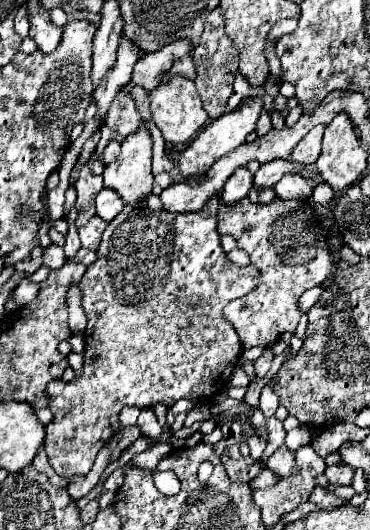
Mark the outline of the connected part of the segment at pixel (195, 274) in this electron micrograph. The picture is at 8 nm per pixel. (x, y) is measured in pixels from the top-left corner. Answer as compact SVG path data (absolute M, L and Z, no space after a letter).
M212 196L212 200L208 200L208 204L198 210L198 212L186 212L186 214L172 214L172 212L164 212L164 210L150 210L150 208L124 208L114 220L110 220L108 228L104 230L102 236L102 244L98 248L98 260L94 264L88 266L80 288L82 288L82 308L88 316L88 326L84 330L84 342L86 342L86 350L84 350L84 374L76 376L72 382L62 382L62 380L54 380L48 386L48 396L50 396L50 410L54 414L54 422L50 422L46 426L46 440L44 440L44 448L48 454L48 460L52 464L52 468L64 476L64 478L72 478L74 474L88 474L96 454L100 452L102 446L108 444L108 440L118 432L118 414L122 410L122 406L136 406L136 408L152 408L154 404L162 402L164 406L174 406L180 398L188 398L192 402L208 402L214 396L218 396L230 382L232 370L236 366L236 362L242 356L242 344L240 338L234 330L232 324L228 324L228 320L224 320L222 316L222 308L234 300L240 298L244 294L248 294L256 282L260 280L260 272L254 266L246 266L240 268L236 264L232 264L226 258L226 252L220 246L220 234L216 230L216 214L218 214L218 196Z

